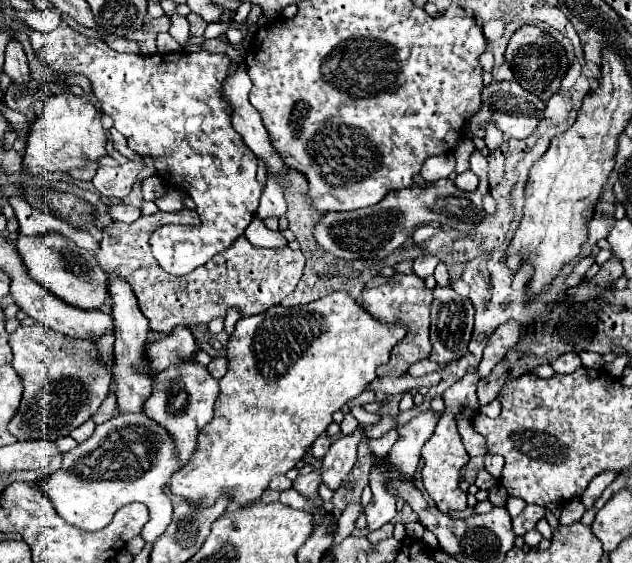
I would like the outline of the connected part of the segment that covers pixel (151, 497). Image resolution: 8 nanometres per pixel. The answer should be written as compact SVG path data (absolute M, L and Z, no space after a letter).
M116 414L108 422L98 424L86 442L66 452L60 470L52 472L42 482L42 488L68 524L88 532L108 526L116 510L126 504L146 504L150 520L142 528L142 538L154 544L172 520L172 502L164 488L178 470L182 466L176 462L176 446L172 446L164 426L152 422L146 414Z

